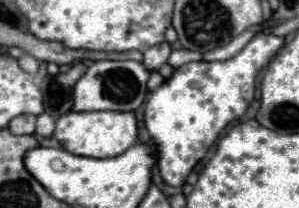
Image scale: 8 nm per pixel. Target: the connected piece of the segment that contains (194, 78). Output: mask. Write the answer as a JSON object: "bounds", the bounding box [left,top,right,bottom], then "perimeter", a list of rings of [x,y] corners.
{"bounds":[145,35,283,185],"perimeter":[[[255,35],[235,57],[227,61],[187,63],[149,93],[145,103],[145,127],[155,147],[159,175],[167,185],[183,185],[191,169],[207,155],[223,129],[245,115],[255,97],[255,79],[259,71],[281,45],[283,37]]]}

